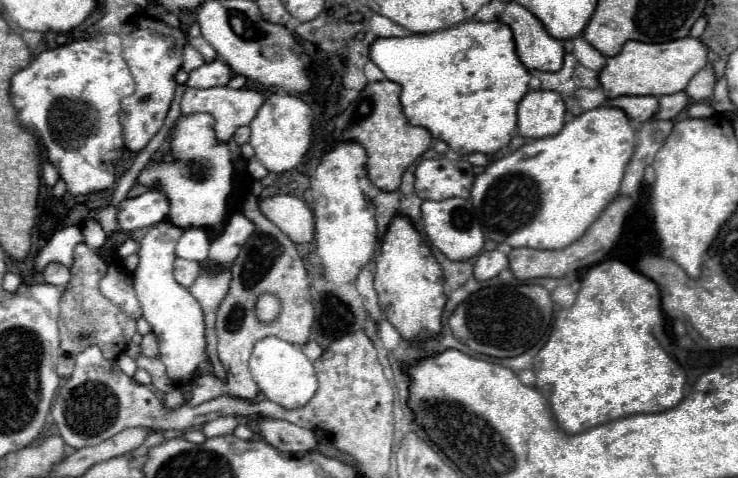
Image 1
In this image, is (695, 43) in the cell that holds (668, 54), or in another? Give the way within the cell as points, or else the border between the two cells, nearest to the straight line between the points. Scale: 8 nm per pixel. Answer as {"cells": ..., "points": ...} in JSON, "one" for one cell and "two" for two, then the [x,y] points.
{"cells":"one","points":[[685,55]]}

